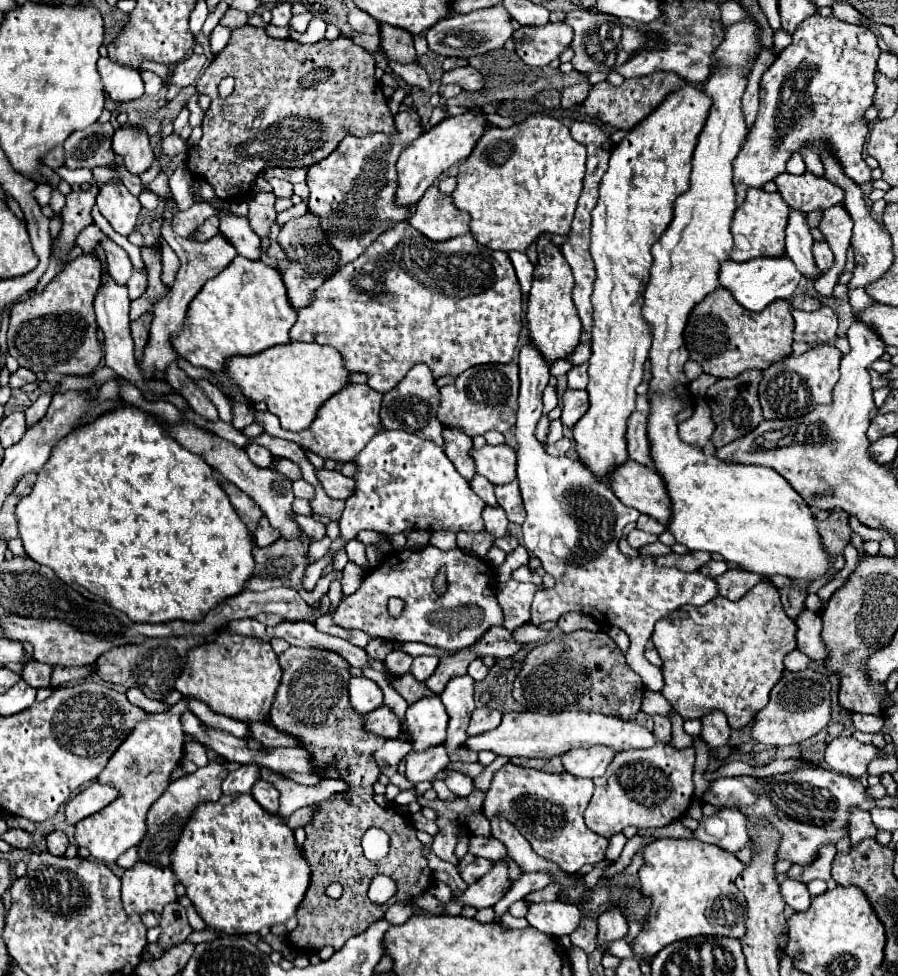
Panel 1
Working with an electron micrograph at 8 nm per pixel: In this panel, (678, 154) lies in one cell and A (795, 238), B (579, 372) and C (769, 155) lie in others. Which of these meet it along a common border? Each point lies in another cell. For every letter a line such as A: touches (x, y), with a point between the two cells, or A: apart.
A: apart
B: touches (587, 375)
C: apart

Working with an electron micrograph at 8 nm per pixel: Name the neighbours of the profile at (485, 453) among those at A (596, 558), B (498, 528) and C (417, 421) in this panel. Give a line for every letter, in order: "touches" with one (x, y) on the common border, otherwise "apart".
A: touches (515, 465)
B: apart
C: apart

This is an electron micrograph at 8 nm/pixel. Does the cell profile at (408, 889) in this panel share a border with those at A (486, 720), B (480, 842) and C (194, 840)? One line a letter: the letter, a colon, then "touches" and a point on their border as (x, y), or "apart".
A: apart
B: apart
C: touches (309, 882)

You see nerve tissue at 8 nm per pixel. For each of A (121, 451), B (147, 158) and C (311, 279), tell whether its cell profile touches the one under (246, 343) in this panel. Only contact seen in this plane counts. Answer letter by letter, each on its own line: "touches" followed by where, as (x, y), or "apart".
A: apart
B: apart
C: touches (286, 293)

